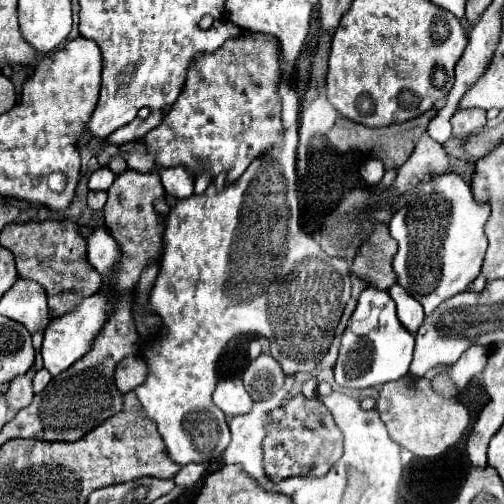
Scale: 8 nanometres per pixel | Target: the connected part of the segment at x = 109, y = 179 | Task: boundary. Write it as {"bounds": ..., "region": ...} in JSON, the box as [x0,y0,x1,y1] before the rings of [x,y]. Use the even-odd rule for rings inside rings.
{"bounds":[89,168,115,190],"region":[[[99,168],[89,176],[89,190],[107,190],[115,180],[115,174],[109,168]]]}

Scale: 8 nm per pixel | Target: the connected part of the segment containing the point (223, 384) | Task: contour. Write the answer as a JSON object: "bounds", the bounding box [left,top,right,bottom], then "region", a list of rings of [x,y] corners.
{"bounds":[213,378,253,418],"region":[[[241,378],[221,380],[213,392],[213,402],[225,412],[227,418],[247,414],[253,408],[253,400],[243,388]]]}

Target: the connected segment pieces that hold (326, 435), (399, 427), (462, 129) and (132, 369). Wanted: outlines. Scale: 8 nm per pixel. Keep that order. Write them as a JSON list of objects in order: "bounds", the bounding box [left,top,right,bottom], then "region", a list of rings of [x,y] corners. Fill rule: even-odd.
[{"bounds":[263,396,343,482],"region":[[[295,396],[285,402],[281,408],[271,412],[273,424],[263,442],[265,452],[265,472],[267,476],[277,482],[297,474],[311,474],[323,476],[343,454],[343,434],[333,422],[331,412],[319,402],[317,398]]]},{"bounds":[377,374,469,458],"region":[[[411,374],[401,380],[381,386],[377,412],[387,426],[391,440],[407,448],[419,458],[435,458],[451,448],[469,426],[469,412],[459,400],[447,400],[431,390],[429,380],[419,380]]]},{"bounds":[451,108,485,136],"region":[[[469,108],[469,110],[457,110],[451,118],[453,124],[453,136],[469,136],[479,132],[485,126],[485,110]]]},{"bounds":[115,356,147,394],"region":[[[129,356],[129,358],[121,360],[121,364],[117,366],[117,372],[115,372],[115,384],[123,394],[141,386],[145,382],[145,378],[147,378],[147,364],[141,356]]]}]

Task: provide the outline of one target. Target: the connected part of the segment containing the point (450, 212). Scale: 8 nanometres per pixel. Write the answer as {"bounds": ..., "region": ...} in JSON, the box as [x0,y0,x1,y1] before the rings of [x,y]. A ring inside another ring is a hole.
{"bounds":[389,174,489,316],"region":[[[443,174],[437,178],[431,178],[423,184],[419,184],[417,194],[393,214],[393,220],[389,222],[391,236],[397,240],[399,250],[393,258],[393,270],[397,274],[397,284],[401,284],[415,300],[421,302],[425,316],[431,316],[431,312],[447,298],[465,292],[469,284],[479,276],[483,256],[487,250],[487,240],[483,234],[483,226],[489,218],[489,204],[479,204],[471,196],[471,188],[467,182],[463,182],[455,174]]]}

